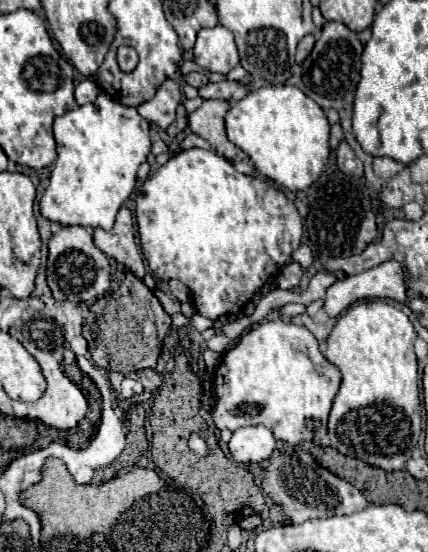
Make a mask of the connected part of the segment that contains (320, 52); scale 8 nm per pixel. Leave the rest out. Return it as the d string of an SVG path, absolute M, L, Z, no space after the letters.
M326 22L320 38L314 44L314 50L302 64L304 86L308 86L316 94L332 98L332 100L350 98L360 80L360 54L362 54L362 44L360 44L356 32L348 30L348 26L344 26L342 22Z

